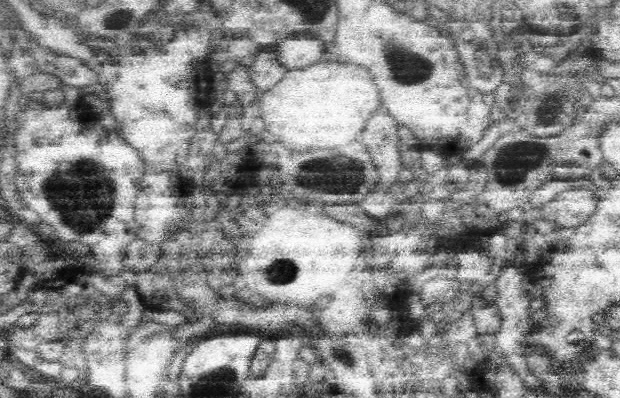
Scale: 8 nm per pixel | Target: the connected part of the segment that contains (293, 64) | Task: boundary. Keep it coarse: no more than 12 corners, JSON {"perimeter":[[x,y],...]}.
{"perimeter":[[290,38],[271,47],[286,69],[324,60],[317,38]]}

